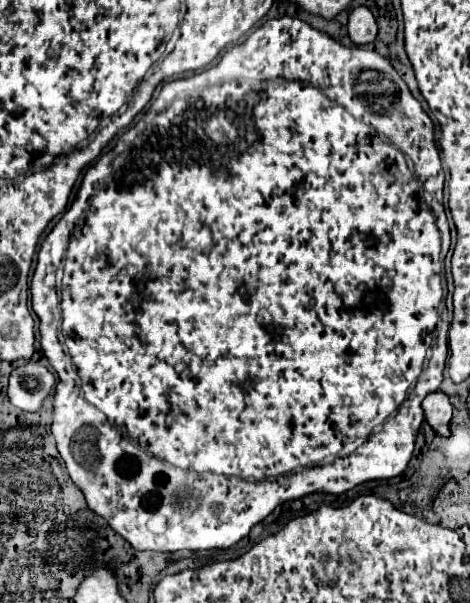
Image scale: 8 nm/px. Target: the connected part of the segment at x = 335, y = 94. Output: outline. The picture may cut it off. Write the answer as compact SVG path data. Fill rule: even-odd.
M281 17L281 19L267 21L257 31L253 31L243 43L227 49L217 65L213 65L213 67L189 77L189 79L175 79L175 81L165 83L159 97L151 103L149 111L145 111L141 115L141 119L119 137L113 151L109 151L107 155L101 155L101 159L97 159L97 163L87 169L71 209L67 213L63 213L59 223L43 239L39 255L37 255L37 267L35 267L35 273L33 273L33 279L31 279L31 307L39 317L39 333L41 333L39 343L41 343L45 359L49 361L49 365L59 375L59 383L57 383L57 389L55 389L55 395L53 395L53 425L51 425L51 431L53 431L53 435L57 439L57 449L59 449L63 461L65 461L65 467L67 467L73 483L83 491L89 509L95 511L97 515L101 515L103 519L107 519L107 523L139 551L227 549L227 547L235 545L239 539L243 539L251 531L251 527L257 525L259 521L263 521L279 503L299 499L299 497L303 497L307 493L315 493L315 491L339 495L339 493L345 493L345 491L349 491L355 485L365 483L365 481L391 479L391 477L401 475L407 469L407 463L409 463L413 447L415 447L417 431L419 431L419 427L423 423L421 401L425 399L425 395L439 389L439 385L443 381L445 359L448 358L449 352L448 329L451 321L447 318L449 313L447 313L447 307L445 307L445 295L447 293L443 291L443 285L441 285L441 275L443 275L443 267L445 267L443 259L451 243L450 229L443 204L443 191L439 191L439 187L444 189L444 183L445 174L441 169L439 151L437 151L435 139L433 139L433 121L421 109L421 103L409 93L407 83L399 77L399 73L393 69L393 65L383 55L379 55L377 51L371 51L371 49L365 49L365 47L349 49L349 47L337 43L335 39L331 39L327 33L313 29L311 25L307 25L301 19ZM425 191L435 191L435 199L431 203L433 211L425 209L425 195L429 195ZM63 257L65 257L65 273L63 273L63 281L61 281L60 307L55 273L57 273L57 267L61 265ZM60 326L71 359L67 359L67 353L65 353L63 345L59 343ZM429 347L431 347L431 359L429 359L427 367L423 369L425 351ZM119 373L129 373L129 387L123 381L119 383Z

